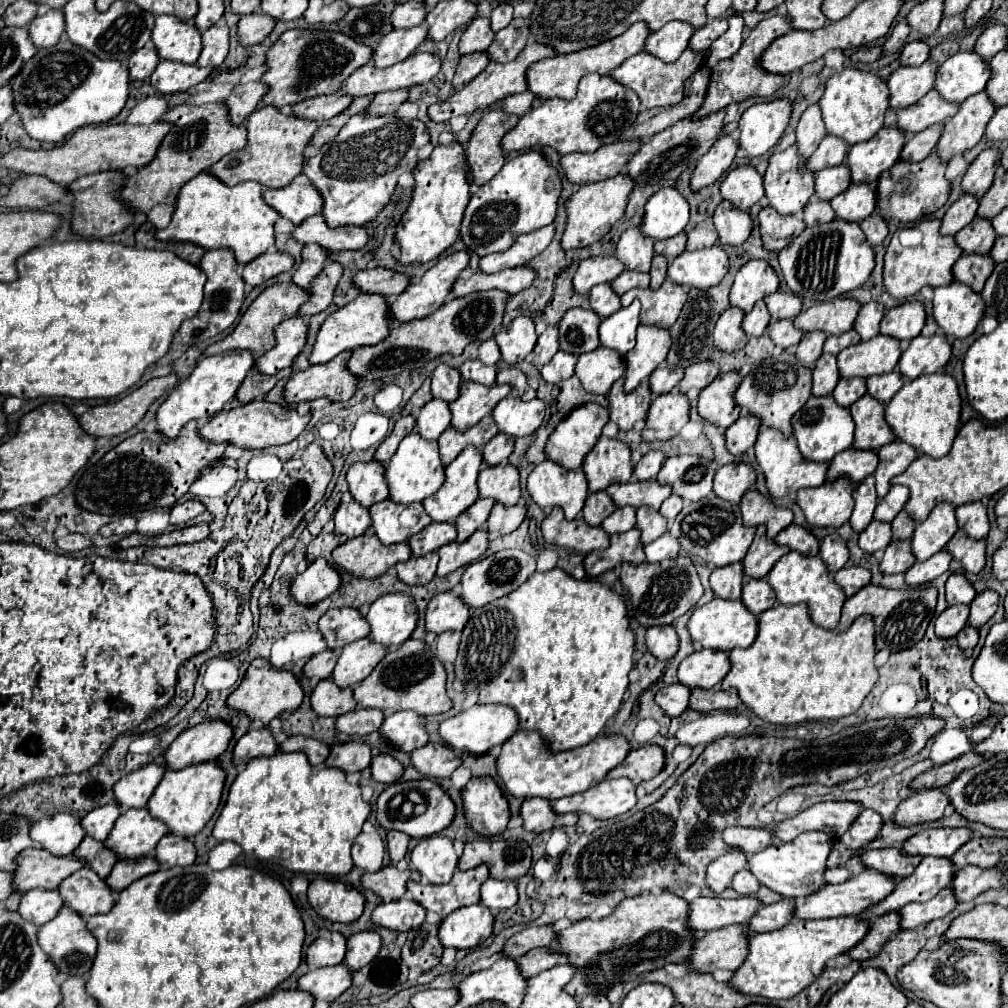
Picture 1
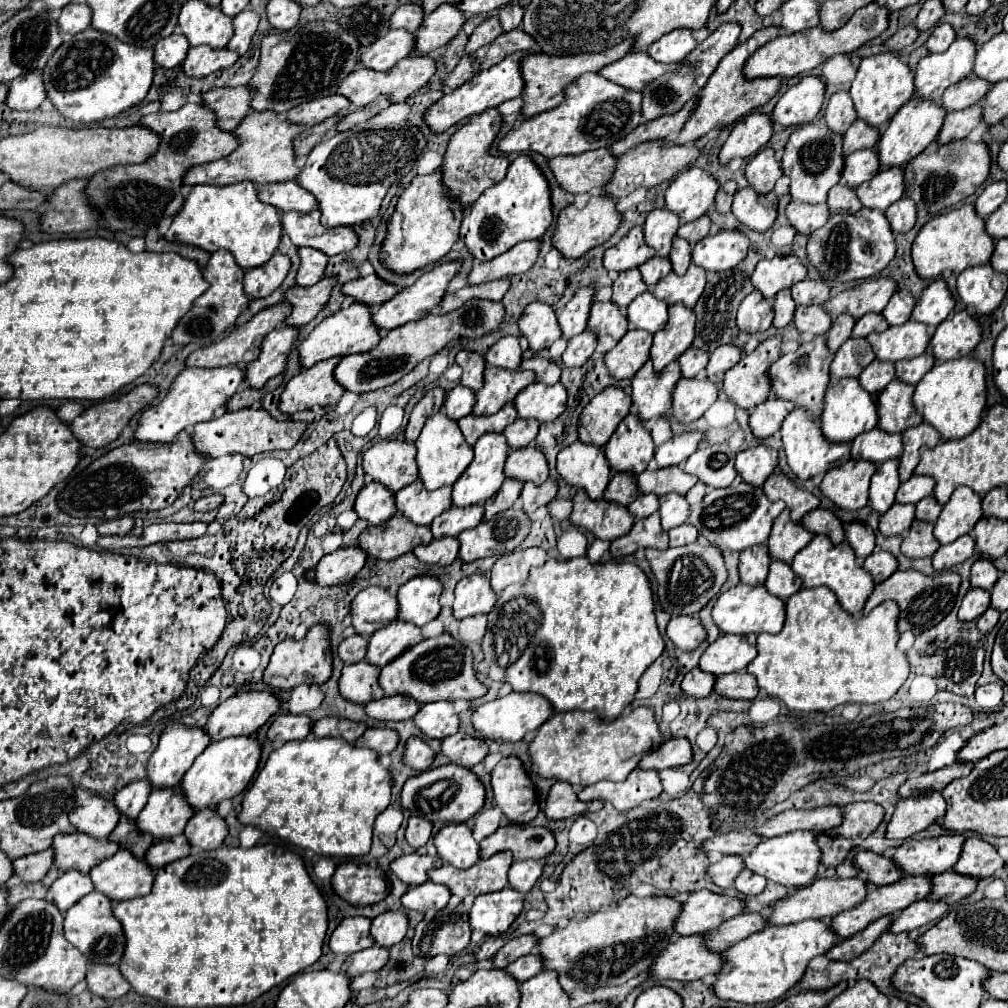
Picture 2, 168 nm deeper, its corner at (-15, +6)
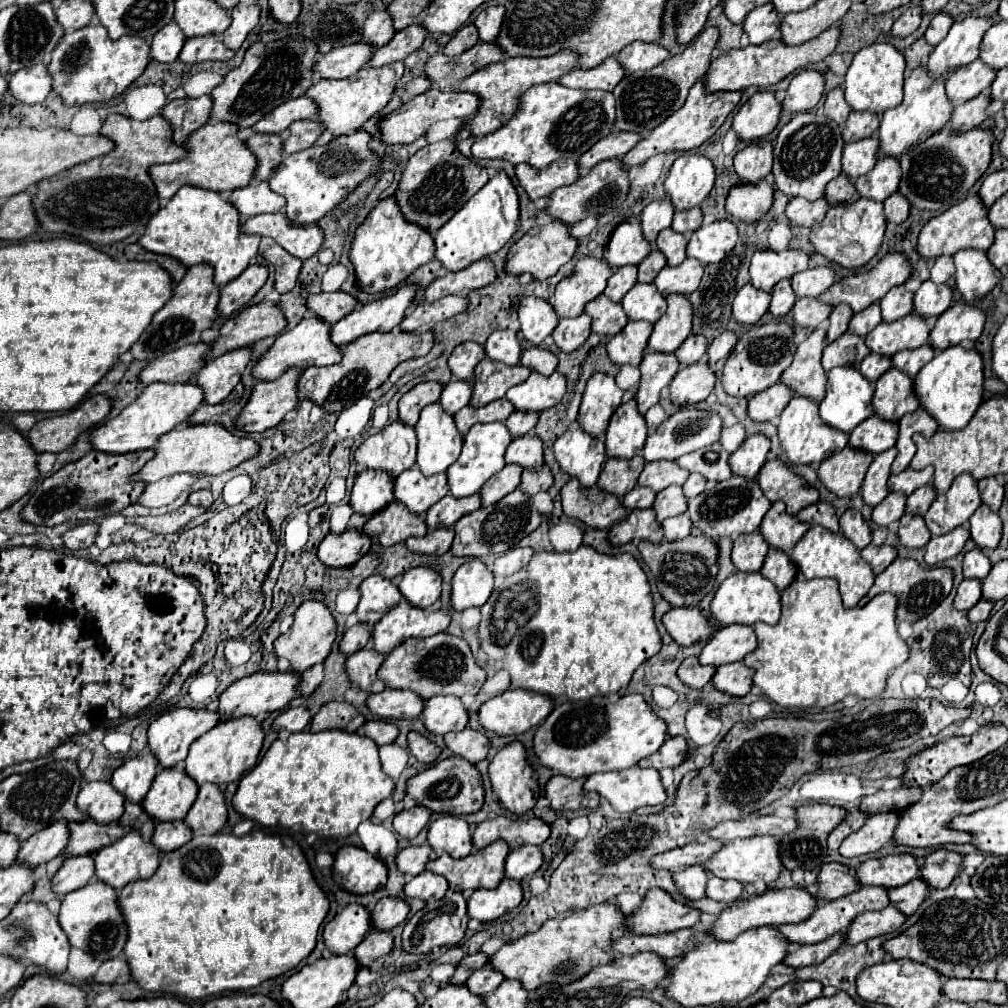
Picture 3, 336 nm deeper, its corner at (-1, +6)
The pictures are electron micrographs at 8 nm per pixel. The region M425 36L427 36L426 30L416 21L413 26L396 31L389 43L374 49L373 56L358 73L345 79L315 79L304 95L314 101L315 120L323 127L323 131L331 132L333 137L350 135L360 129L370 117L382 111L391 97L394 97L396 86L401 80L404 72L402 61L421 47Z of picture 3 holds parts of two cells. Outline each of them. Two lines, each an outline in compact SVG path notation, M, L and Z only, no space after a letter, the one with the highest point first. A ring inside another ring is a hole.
M416 21L413 26L396 31L389 43L379 49L374 49L373 56L366 66L379 68L394 62L402 62L411 53L414 53L424 43L427 32Z
M402 62L390 63L379 68L363 66L358 73L345 79L315 79L304 95L314 101L315 120L323 127L323 131L331 132L333 137L350 135L360 129L370 117L382 111L391 97L394 97L403 72Z

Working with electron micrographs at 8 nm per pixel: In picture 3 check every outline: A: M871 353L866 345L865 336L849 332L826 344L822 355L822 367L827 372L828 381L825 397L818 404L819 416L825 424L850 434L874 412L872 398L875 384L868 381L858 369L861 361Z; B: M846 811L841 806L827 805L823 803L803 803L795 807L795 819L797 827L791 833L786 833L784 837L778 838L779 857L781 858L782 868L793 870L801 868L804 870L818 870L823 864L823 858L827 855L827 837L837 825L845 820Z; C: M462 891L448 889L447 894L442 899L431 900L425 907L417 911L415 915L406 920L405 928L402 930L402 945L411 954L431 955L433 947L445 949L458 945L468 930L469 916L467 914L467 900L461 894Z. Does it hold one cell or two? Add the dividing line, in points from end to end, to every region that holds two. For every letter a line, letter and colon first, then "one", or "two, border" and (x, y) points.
A: two, border (857, 368), (855, 366), (835, 366), (827, 372)
B: one
C: one

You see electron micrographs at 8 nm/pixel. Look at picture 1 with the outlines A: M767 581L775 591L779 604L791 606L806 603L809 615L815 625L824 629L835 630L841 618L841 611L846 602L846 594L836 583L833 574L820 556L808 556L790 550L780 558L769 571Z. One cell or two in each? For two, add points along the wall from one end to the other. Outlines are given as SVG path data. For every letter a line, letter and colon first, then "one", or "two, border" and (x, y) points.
A: one

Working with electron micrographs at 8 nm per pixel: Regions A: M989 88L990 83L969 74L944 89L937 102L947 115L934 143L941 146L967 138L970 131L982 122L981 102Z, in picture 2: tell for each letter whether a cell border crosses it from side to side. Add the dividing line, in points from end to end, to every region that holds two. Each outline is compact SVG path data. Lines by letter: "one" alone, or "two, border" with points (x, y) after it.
A: two, border (980, 103), (963, 108), (947, 113)

